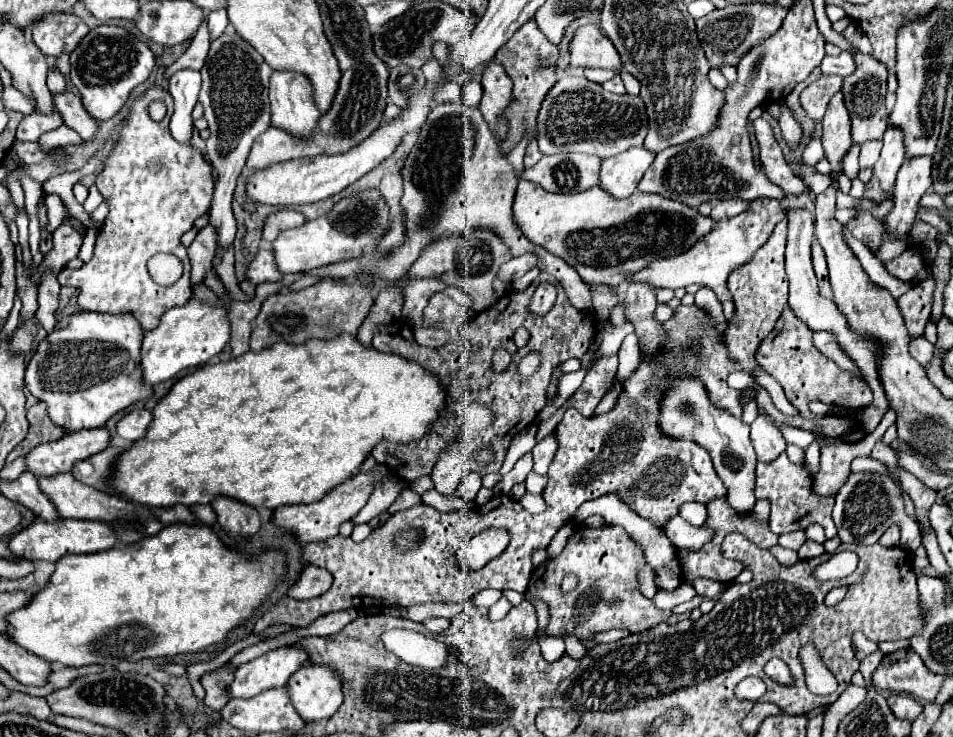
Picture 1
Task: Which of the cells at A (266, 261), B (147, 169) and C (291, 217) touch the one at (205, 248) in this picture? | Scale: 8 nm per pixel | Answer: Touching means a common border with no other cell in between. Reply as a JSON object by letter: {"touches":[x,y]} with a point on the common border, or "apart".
{"A":"apart","B":{"touches":[190,267]},"C":"apart"}

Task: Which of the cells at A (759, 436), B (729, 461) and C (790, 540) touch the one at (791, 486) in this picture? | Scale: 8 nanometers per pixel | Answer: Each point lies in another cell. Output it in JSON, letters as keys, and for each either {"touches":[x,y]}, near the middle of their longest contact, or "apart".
{"A":{"touches":[772,460]},"B":{"touches":[754,481]},"C":{"touches":[791,531]}}

